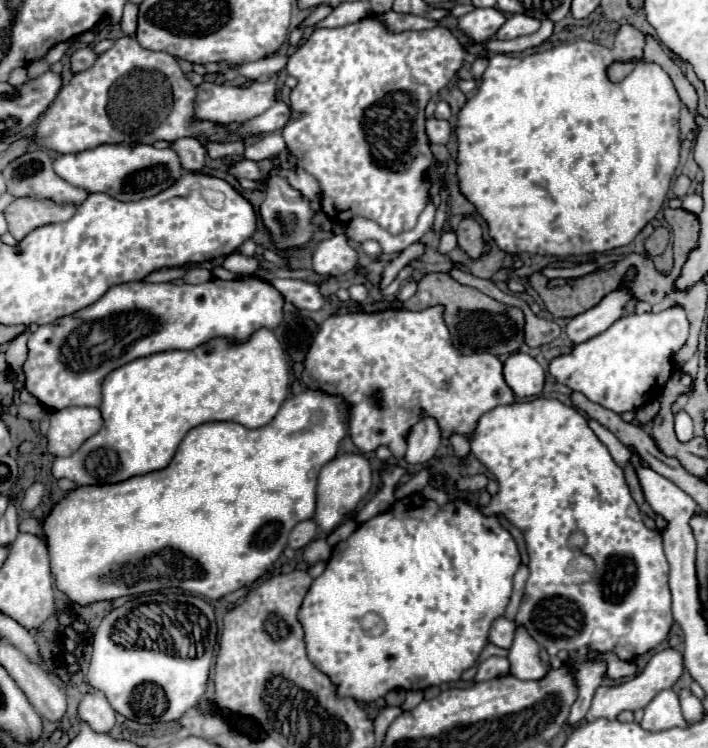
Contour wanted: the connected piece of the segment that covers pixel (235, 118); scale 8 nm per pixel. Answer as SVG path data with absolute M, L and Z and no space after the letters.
M271 76L267 82L257 82L253 84L253 88L237 88L237 86L217 86L211 82L201 82L199 86L195 86L195 118L197 120L209 120L213 124L231 124L231 122L241 122L241 120L249 120L249 116L259 116L261 112L265 112L267 108L271 108L275 104L275 82L277 76Z

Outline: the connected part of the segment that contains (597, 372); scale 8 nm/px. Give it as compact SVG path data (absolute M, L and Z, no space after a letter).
M671 306L659 314L629 314L595 338L573 346L571 354L557 356L551 362L549 372L557 382L585 394L591 402L623 414L627 410L637 410L659 396L667 380L673 376L673 354L687 342L687 334L687 314L681 306Z

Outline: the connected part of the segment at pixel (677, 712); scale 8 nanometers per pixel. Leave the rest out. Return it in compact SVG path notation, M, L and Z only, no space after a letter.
M661 690L647 706L645 706L645 716L641 720L641 728L649 732L659 732L667 728L687 728L689 724L685 722L679 700L673 696L673 690Z

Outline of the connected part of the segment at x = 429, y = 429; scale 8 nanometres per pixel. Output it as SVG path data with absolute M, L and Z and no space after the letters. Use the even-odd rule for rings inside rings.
M425 416L419 424L413 426L407 438L405 462L407 464L427 464L435 456L439 442L441 442L441 432L437 428L437 422Z

